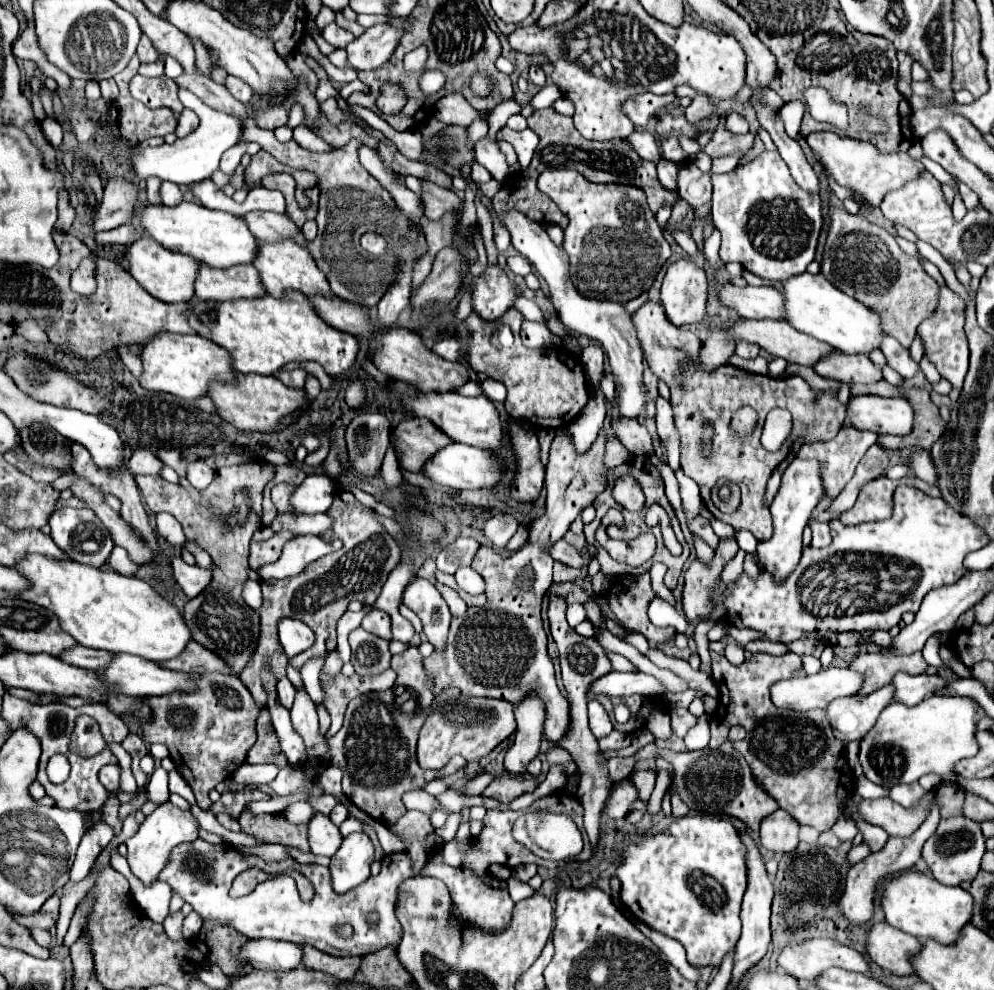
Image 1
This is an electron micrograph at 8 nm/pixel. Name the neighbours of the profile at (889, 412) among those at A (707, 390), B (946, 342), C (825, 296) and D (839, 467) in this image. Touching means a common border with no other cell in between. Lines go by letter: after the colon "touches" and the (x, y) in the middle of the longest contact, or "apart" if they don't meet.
A: touches (845, 414)
B: apart
C: apart
D: touches (861, 430)

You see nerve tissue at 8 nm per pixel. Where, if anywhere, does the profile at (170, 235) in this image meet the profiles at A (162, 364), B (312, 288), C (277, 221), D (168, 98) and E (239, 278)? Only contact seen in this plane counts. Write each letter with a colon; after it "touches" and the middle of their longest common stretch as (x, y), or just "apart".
A: apart
B: touches (258, 253)
C: touches (250, 230)
D: apart
E: touches (225, 268)

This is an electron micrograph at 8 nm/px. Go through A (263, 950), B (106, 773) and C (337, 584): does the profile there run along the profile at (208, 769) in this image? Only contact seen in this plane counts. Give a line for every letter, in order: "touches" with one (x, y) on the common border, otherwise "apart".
A: apart
B: apart
C: touches (249, 690)

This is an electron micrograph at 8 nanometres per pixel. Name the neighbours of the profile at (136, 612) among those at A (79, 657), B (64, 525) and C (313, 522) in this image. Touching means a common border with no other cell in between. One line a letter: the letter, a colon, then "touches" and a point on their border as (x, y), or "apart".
A: touches (96, 648)
B: touches (85, 563)
C: apart

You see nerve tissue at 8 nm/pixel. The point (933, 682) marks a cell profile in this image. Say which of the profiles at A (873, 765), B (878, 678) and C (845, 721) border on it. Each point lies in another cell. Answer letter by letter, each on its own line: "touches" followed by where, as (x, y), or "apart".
A: touches (917, 703)
B: touches (906, 672)
C: touches (894, 691)

